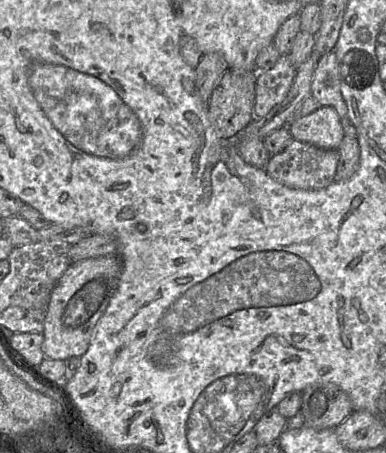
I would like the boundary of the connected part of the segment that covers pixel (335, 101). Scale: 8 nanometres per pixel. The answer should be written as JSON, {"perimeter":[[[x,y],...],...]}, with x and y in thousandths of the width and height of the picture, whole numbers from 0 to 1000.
{"perimeter":[[[865,113],[829,126],[813,155],[806,210],[829,234],[863,236],[881,260],[902,256],[899,230],[883,203],[876,135]]]}

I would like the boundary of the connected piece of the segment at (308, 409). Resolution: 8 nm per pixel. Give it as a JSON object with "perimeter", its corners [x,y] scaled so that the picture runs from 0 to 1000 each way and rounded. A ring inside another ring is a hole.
{"perimeter":[[[819,845],[782,865],[790,938],[816,949],[863,947],[915,907],[899,870],[870,848]]]}

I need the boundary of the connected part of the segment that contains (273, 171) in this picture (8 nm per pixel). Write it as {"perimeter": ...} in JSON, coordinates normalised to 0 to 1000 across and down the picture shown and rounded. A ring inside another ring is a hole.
{"perimeter":[[[759,307],[733,333],[699,344],[687,377],[697,391],[736,411],[762,417],[829,419],[868,400],[876,355],[873,331],[834,329]]]}

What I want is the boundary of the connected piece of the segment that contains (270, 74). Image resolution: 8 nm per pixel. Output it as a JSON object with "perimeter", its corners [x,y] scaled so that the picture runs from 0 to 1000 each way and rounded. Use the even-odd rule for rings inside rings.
{"perimeter":[[[749,119],[725,121],[705,150],[666,161],[658,260],[684,258],[736,221],[767,163],[769,152]]]}

